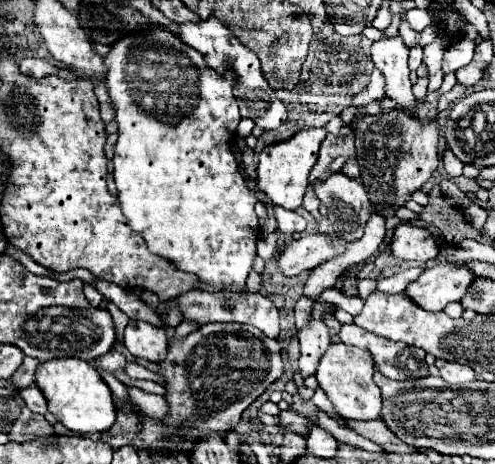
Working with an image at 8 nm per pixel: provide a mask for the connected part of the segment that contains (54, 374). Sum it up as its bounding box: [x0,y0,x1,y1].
[36,358,116,434]

